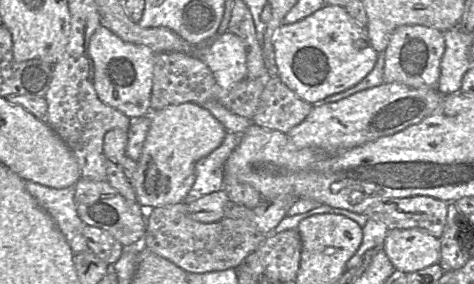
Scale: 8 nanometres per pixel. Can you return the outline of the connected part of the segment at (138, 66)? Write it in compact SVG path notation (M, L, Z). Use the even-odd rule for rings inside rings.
M100 25L89 44L94 64L94 88L99 99L130 118L143 117L151 110L153 69L157 54L145 45L126 42Z

